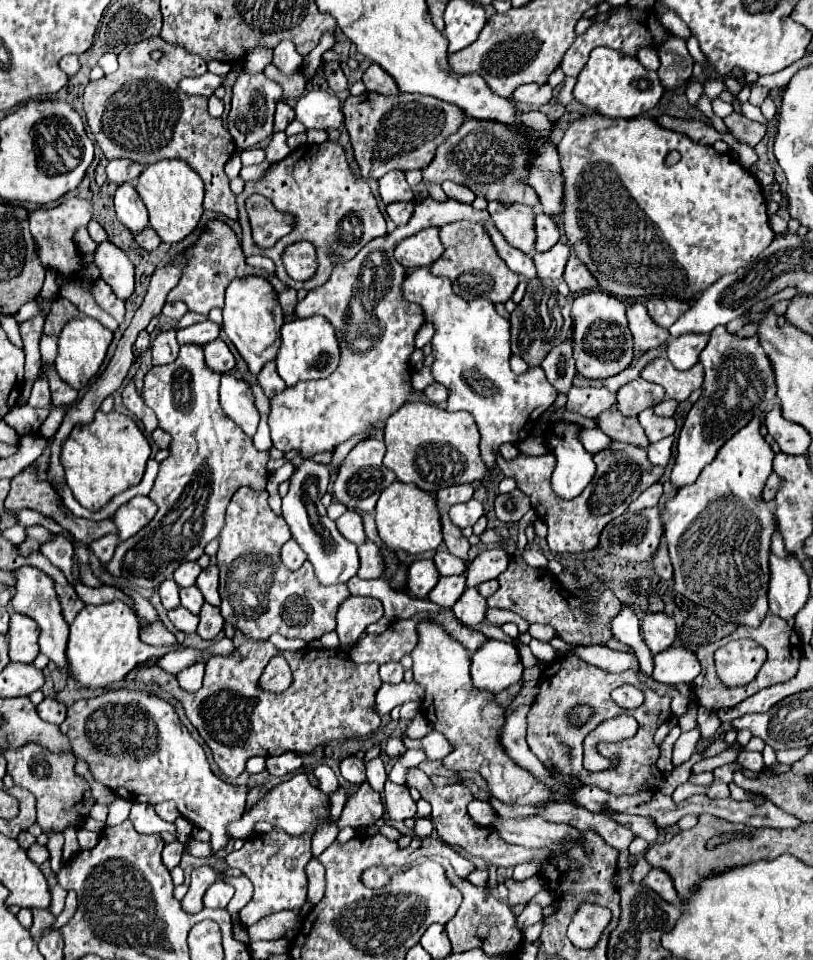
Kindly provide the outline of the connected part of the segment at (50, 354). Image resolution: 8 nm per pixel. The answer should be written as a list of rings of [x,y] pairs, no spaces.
[[[42,335],[42,341],[40,341],[40,353],[42,353],[42,359],[44,361],[54,361],[56,359],[56,337],[48,337],[48,335]]]

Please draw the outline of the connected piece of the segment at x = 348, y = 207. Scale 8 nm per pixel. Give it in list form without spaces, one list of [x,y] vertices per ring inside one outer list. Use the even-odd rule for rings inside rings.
[[[326,141],[322,145],[300,145],[298,149],[294,149],[286,159],[270,165],[266,169],[266,173],[256,179],[252,183],[254,193],[268,197],[274,207],[278,211],[286,211],[292,213],[296,217],[296,227],[292,229],[292,235],[282,237],[274,247],[270,249],[262,249],[252,241],[252,231],[250,231],[250,223],[248,223],[248,213],[246,213],[246,199],[248,199],[248,183],[244,193],[240,193],[236,197],[238,209],[240,209],[240,227],[242,227],[242,251],[246,257],[250,255],[266,255],[274,261],[276,265],[276,275],[278,279],[292,287],[292,289],[306,289],[312,291],[320,285],[324,285],[324,281],[328,281],[330,271],[332,271],[332,261],[330,261],[330,253],[334,253],[336,257],[344,257],[346,261],[352,259],[366,243],[370,243],[376,237],[386,235],[386,221],[376,205],[376,199],[370,191],[370,185],[356,177],[348,165],[348,157],[346,151],[340,143],[336,141]],[[296,241],[310,241],[316,247],[318,253],[318,273],[314,279],[310,281],[294,281],[288,277],[284,265],[282,265],[282,251],[296,243]]]

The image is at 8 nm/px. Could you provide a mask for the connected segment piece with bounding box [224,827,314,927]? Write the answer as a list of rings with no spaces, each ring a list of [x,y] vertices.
[[[274,827],[270,833],[264,835],[254,835],[250,837],[240,851],[232,851],[230,855],[224,857],[228,867],[240,869],[254,885],[254,895],[248,901],[248,905],[240,911],[240,921],[244,927],[254,925],[262,917],[276,913],[276,911],[300,911],[300,907],[306,903],[306,865],[312,859],[310,851],[310,839],[312,839],[314,829],[310,827],[302,835],[288,835],[284,829]]]

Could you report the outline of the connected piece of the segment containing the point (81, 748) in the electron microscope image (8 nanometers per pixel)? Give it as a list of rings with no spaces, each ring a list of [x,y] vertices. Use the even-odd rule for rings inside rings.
[[[138,689],[106,691],[96,699],[76,701],[72,707],[68,707],[68,717],[60,725],[60,731],[70,737],[78,757],[82,757],[90,765],[94,779],[102,781],[104,785],[110,785],[110,789],[114,789],[114,793],[118,793],[122,799],[130,803],[148,803],[148,805],[174,801],[184,819],[198,825],[198,829],[206,829],[212,835],[210,843],[214,853],[228,845],[226,825],[244,815],[248,787],[230,785],[218,779],[210,771],[204,749],[182,725],[172,703],[168,703],[166,699],[160,699],[154,693],[138,691]]]

